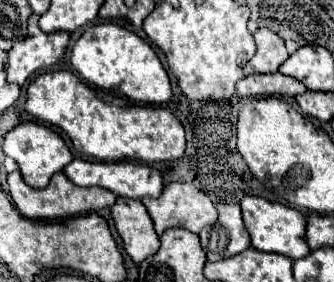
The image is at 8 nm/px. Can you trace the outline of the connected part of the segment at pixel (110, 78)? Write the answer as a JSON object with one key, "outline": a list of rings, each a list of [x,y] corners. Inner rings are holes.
{"outline":[[[118,24],[88,26],[76,40],[70,62],[86,82],[128,96],[136,102],[162,104],[172,98],[172,84],[158,54],[148,42]]]}

